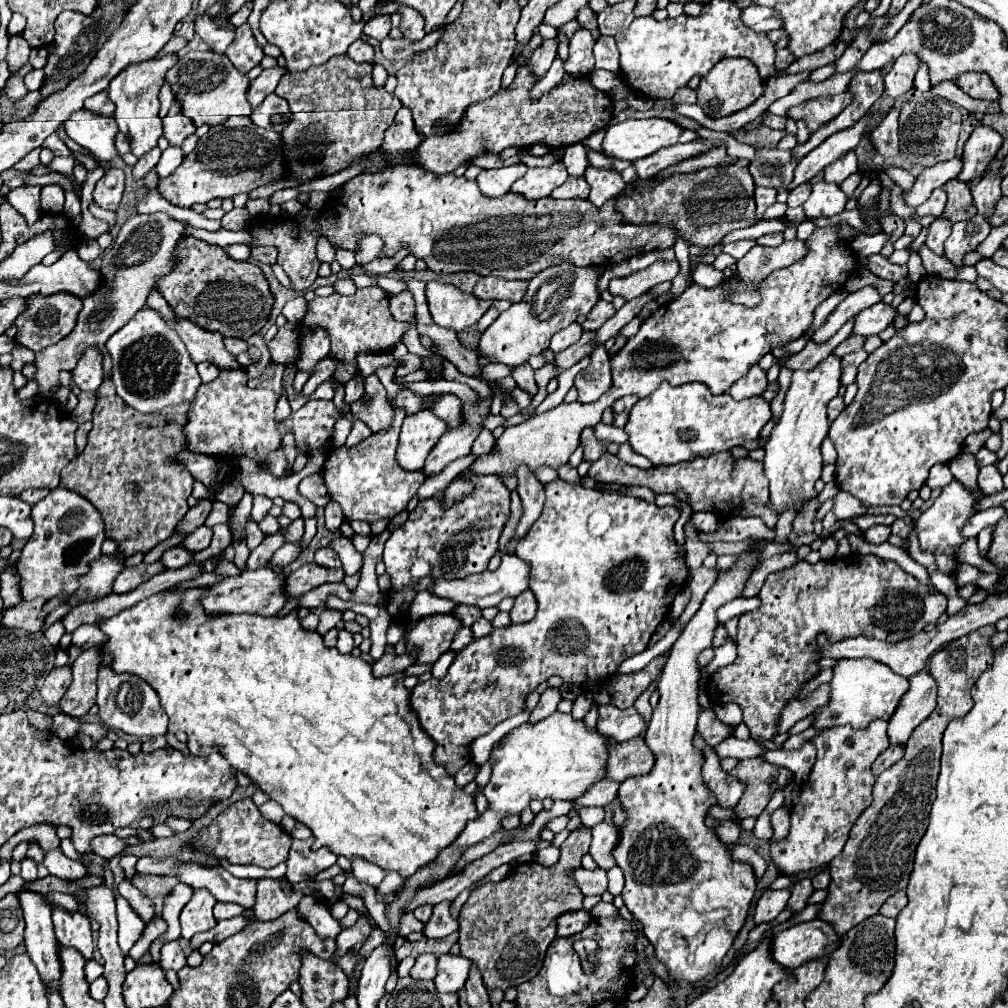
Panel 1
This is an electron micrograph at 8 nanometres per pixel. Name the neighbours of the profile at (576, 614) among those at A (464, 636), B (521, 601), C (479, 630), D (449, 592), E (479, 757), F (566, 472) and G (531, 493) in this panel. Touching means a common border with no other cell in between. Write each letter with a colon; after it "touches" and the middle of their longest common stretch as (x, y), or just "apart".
A: touches (464, 646)
B: touches (536, 610)
C: touches (485, 635)
D: touches (528, 567)
E: touches (490, 731)
F: touches (568, 481)
G: touches (534, 520)

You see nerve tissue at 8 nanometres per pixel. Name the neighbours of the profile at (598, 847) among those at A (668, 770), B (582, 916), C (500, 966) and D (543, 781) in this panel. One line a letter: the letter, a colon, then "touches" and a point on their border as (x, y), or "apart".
A: touches (614, 847)
B: apart
C: touches (590, 840)
D: apart

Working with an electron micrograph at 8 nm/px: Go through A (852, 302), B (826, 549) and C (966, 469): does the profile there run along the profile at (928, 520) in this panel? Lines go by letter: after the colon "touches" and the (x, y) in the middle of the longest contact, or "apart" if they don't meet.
A: apart
B: apart
C: touches (966, 488)

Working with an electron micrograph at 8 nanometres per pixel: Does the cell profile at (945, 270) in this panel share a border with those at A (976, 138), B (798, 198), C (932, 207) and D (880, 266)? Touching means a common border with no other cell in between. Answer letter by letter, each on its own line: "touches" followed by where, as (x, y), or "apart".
A: apart
B: apart
C: apart
D: apart

